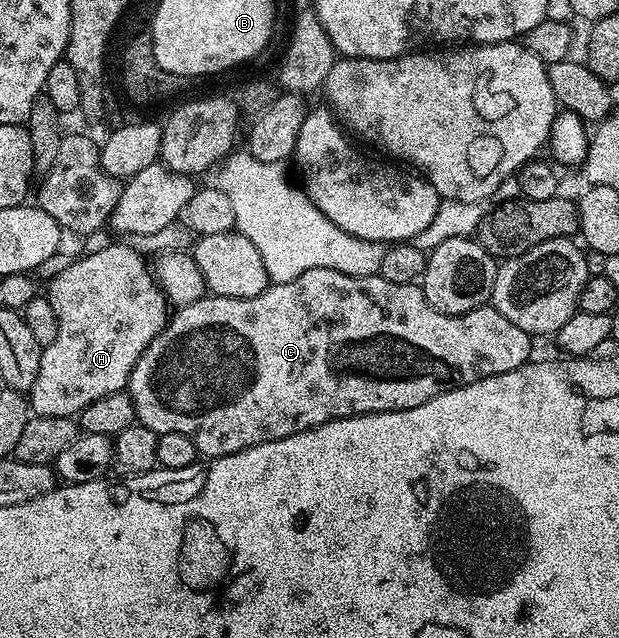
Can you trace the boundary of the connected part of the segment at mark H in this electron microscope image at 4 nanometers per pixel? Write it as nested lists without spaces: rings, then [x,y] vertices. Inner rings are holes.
[[[118,242],[122,243],[110,243],[107,247],[102,247],[99,251],[94,251],[91,255],[86,255],[83,259],[78,259],[75,263],[68,264],[63,271],[55,273],[54,280],[50,283],[48,298],[52,309],[56,309],[56,321],[60,321],[60,333],[56,337],[56,341],[52,341],[52,345],[42,348],[40,373],[36,373],[36,381],[32,385],[30,392],[28,392],[30,409],[34,415],[43,415],[44,417],[77,417],[85,407],[92,405],[92,401],[96,401],[100,397],[108,397],[108,393],[116,393],[123,390],[129,384],[132,369],[136,365],[136,361],[140,361],[144,349],[148,349],[148,345],[152,345],[154,338],[166,328],[168,318],[166,294],[160,290],[158,282],[154,280],[154,273],[148,266],[148,259],[146,263],[145,257],[136,248],[129,247],[126,244],[129,242]]]

